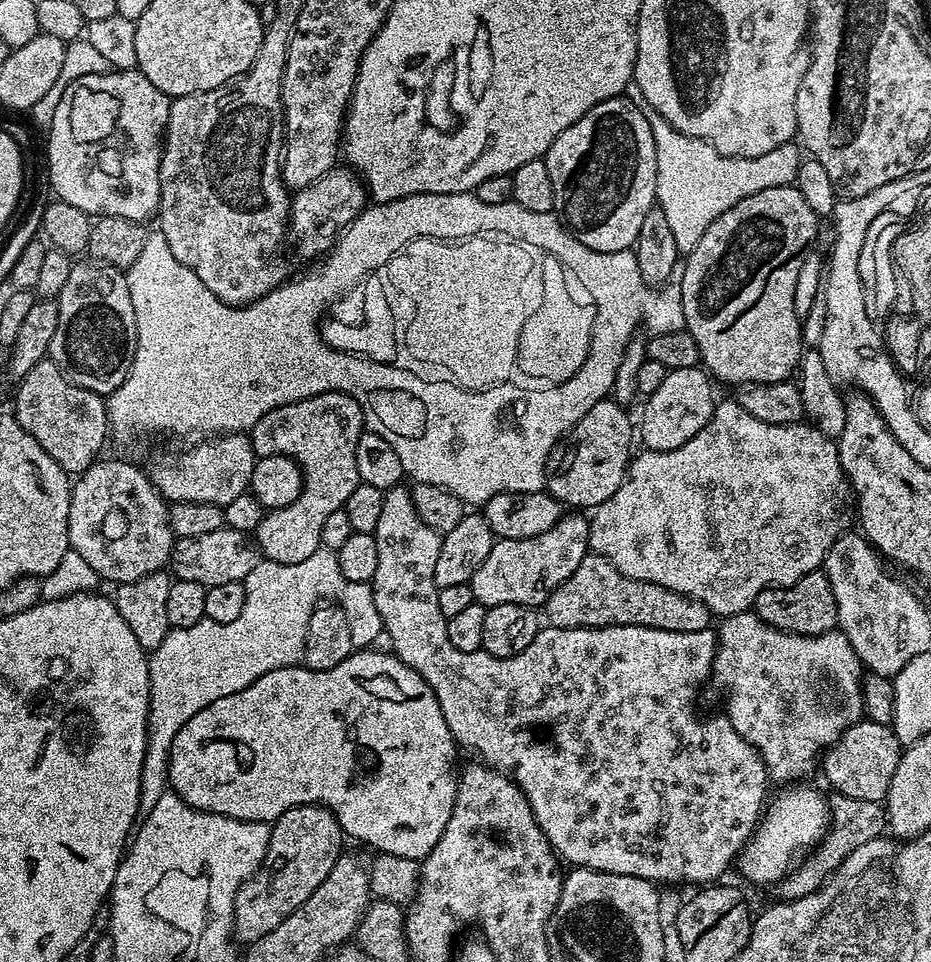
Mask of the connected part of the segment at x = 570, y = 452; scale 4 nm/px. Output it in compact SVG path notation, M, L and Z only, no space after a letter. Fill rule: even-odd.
M611 398L599 400L573 427L571 432L564 437L562 443L552 449L550 457L550 475L546 480L546 491L549 492L555 500L559 500L561 505L570 507L572 510L594 510L618 486L622 486L624 477L628 474L628 466L634 455L632 449L632 440L634 444L634 420L628 417L629 409L623 404L616 403Z

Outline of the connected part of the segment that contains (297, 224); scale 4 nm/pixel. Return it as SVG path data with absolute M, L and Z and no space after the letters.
M348 166L330 169L318 182L305 188L295 189L288 209L287 243L296 247L296 252L304 260L323 257L332 251L340 239L341 232L350 222L354 222L366 207L364 181Z

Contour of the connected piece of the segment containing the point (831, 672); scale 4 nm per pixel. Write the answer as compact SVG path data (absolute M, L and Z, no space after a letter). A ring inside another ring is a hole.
M749 610L739 612L733 616L723 617L719 621L720 628L716 632L716 657L712 663L711 679L716 680L716 684L720 688L728 691L728 709L726 715L728 721L734 726L734 730L738 730L738 734L742 738L746 738L746 742L750 742L758 750L758 754L762 758L762 762L768 771L769 781L776 786L788 786L793 782L800 782L803 776L808 776L812 771L817 771L818 761L821 759L822 753L835 742L842 733L850 726L854 726L864 716L864 690L862 687L862 665L860 657L854 654L854 646L850 646L850 642L844 637L843 632L833 630L826 634L818 634L817 636L803 636L802 634L790 634L778 630L774 626L770 626L766 622L762 622L762 618L758 618L755 611Z

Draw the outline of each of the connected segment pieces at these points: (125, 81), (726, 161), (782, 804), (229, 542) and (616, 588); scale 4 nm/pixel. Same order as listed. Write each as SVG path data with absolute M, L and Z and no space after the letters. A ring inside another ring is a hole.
M111 70L106 73L87 74L78 77L76 81L69 82L61 102L54 113L52 125L46 130L48 136L48 180L52 183L55 195L59 199L70 202L70 206L78 206L78 210L87 212L93 218L102 216L117 216L130 218L141 222L157 215L160 206L160 154L164 147L164 137L168 130L168 115L170 114L170 98L150 78L146 78L138 70Z
M635 82L628 85L626 98L643 114L646 122L650 122L650 130L654 134L654 150L656 151L656 204L662 210L662 214L666 214L666 222L670 225L670 231L674 234L674 242L678 245L680 253L692 252L694 246L698 246L699 240L702 239L702 234L706 234L710 222L714 222L719 216L726 214L726 210L730 210L730 206L742 202L742 198L750 198L750 194L758 194L758 190L770 190L770 186L795 185L802 159L802 148L799 143L783 144L778 146L778 150L770 150L767 154L760 154L758 158L727 156L714 150L714 146L710 146L704 140L687 136L676 128L672 128L670 122L666 122L666 118L662 118L662 114L658 114L658 110L654 110L654 106L650 106L650 102L646 102L642 90L638 90Z
M788 786L777 791L780 793L771 797L756 831L744 843L738 857L738 869L750 883L779 885L798 858L815 848L828 833L830 804L826 796L824 800L818 789L800 787L804 786Z
M225 526L197 538L179 537L173 543L170 570L179 580L198 582L209 589L227 582L243 581L259 561L255 543L245 533Z
M595 554L582 558L578 570L574 570L574 574L566 578L566 582L562 582L552 591L548 601L542 605L542 612L546 620L548 615L547 623L553 628L608 628L612 624L629 624L671 632L697 632L709 627L714 620L712 611L702 602L692 600L674 590L666 590L666 586L658 586L654 582L631 580L629 576L621 574L606 558Z

